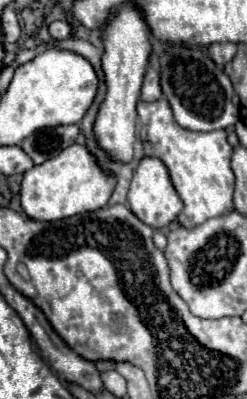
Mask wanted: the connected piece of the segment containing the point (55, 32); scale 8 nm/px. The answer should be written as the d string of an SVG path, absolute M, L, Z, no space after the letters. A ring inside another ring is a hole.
M52 22L52 24L50 24L50 34L52 34L52 38L56 38L56 40L70 38L70 32L72 32L72 28L70 28L68 22Z

